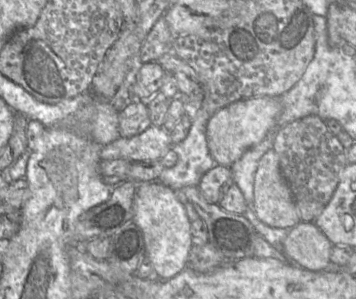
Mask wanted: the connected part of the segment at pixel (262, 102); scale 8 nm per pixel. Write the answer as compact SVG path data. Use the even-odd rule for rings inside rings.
M275 96L248 98L218 110L206 127L207 145L217 165L230 168L249 148L260 143L275 127L281 110L280 99Z

